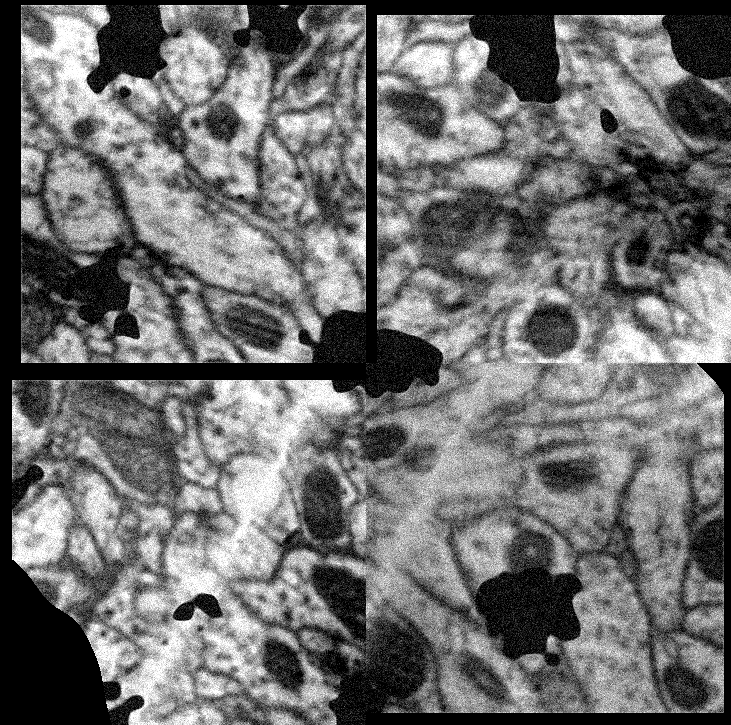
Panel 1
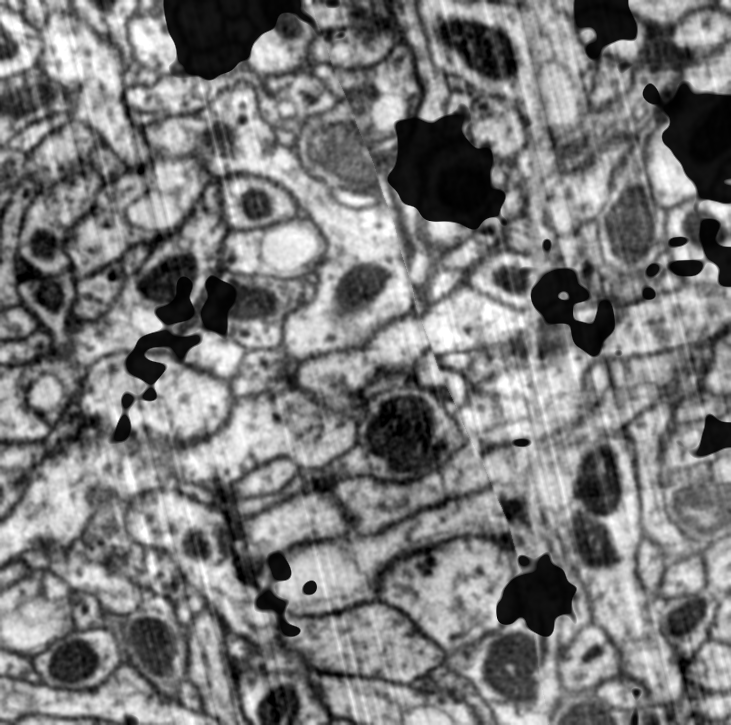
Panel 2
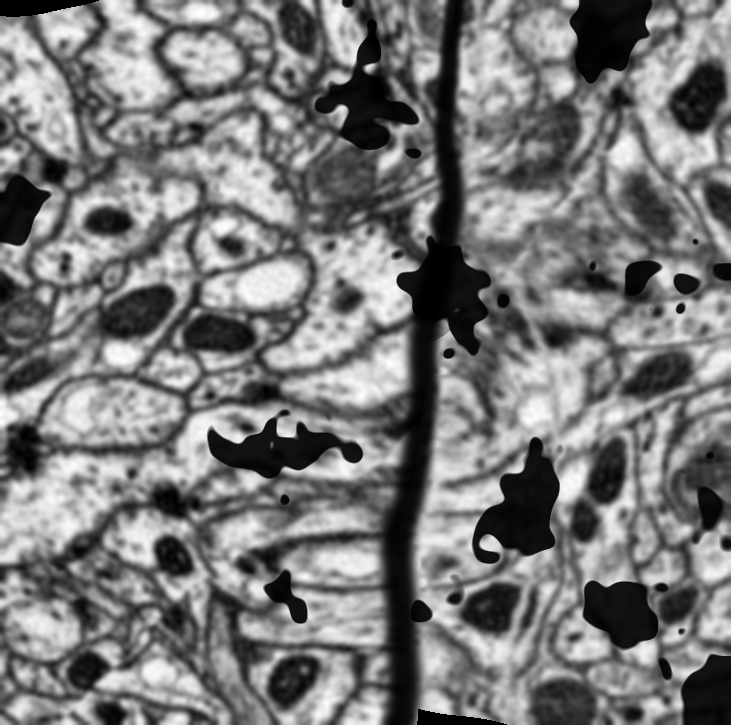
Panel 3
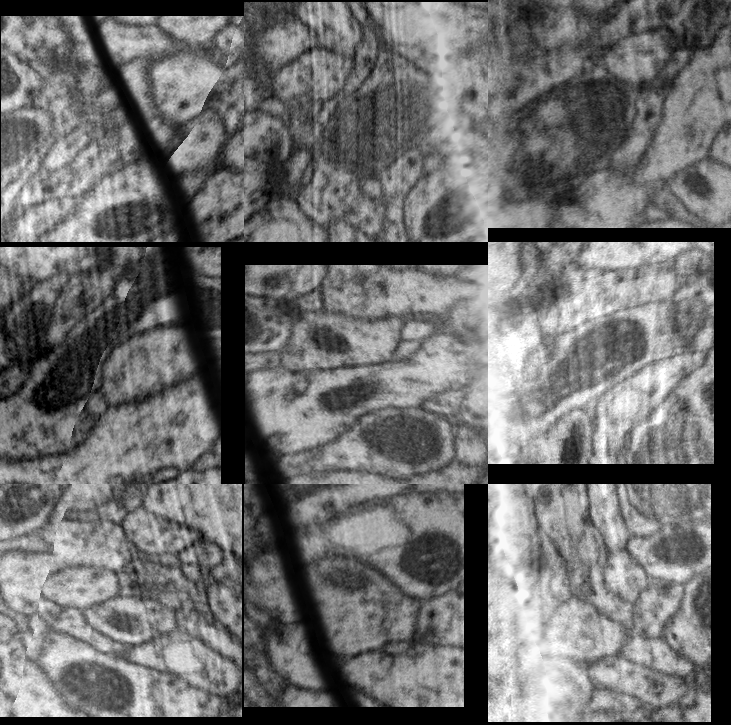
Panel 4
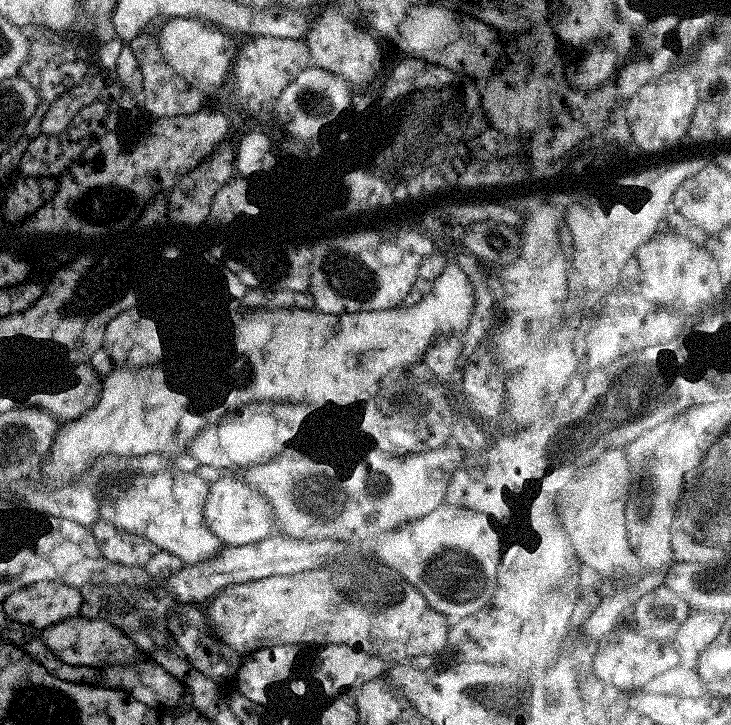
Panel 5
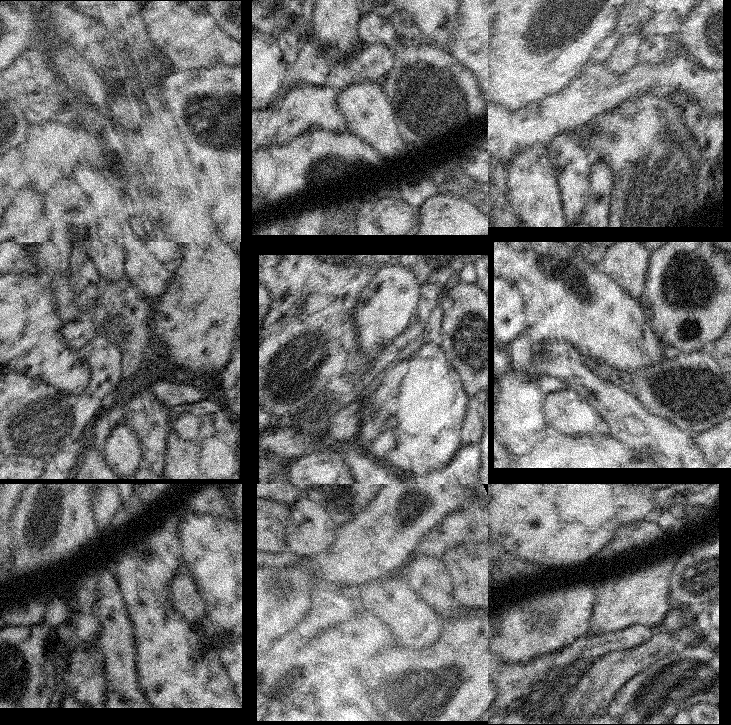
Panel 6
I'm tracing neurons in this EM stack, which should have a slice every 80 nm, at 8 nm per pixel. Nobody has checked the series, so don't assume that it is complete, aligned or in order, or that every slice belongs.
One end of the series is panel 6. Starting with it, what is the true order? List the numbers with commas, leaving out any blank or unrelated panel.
6, 2, 3, 1, 4, 5

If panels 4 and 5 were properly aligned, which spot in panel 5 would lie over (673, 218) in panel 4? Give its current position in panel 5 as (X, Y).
(674, 240)

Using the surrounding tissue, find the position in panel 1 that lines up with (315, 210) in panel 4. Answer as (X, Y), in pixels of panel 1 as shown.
(211, 470)

